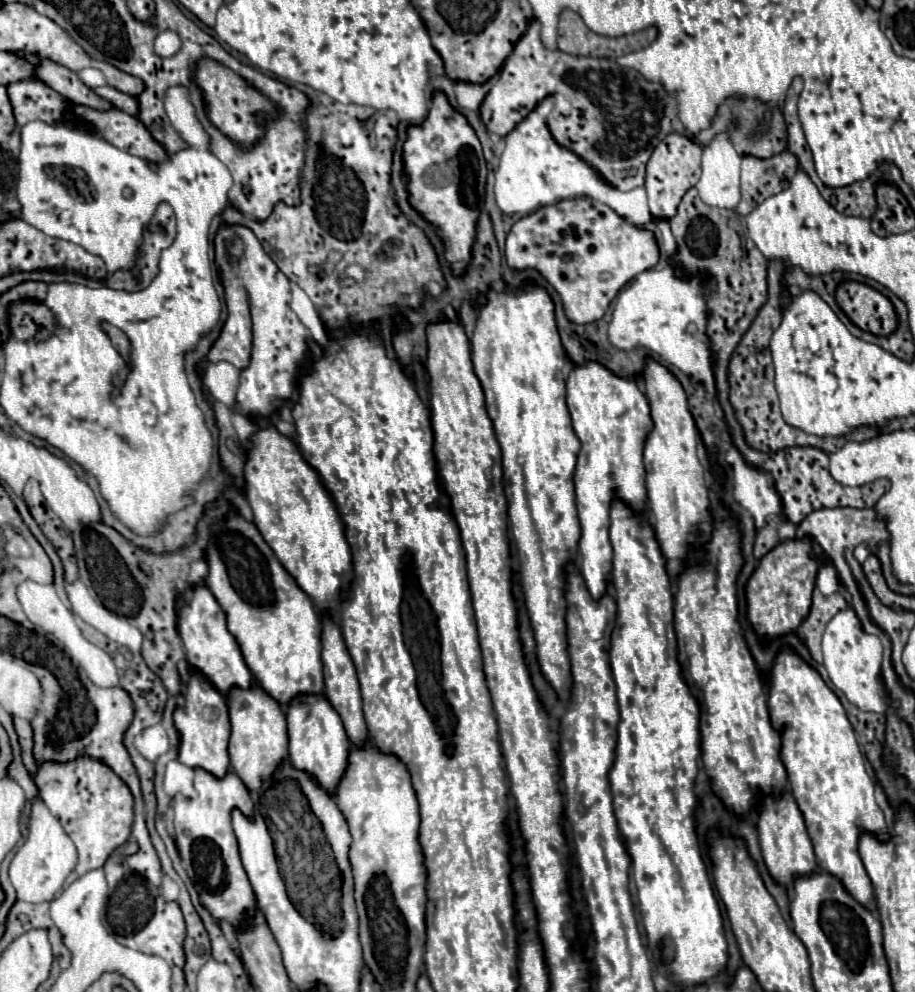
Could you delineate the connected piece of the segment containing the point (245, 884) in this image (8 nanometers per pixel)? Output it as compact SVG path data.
M194 768L194 790L194 798L184 798L182 794L174 796L174 832L182 866L190 878L198 878L196 890L210 914L218 922L228 920L238 928L242 920L252 918L256 896L252 894L252 886L240 862L230 812L232 808L240 808L244 814L252 814L252 798L246 784L232 770L228 770L226 776L216 778L202 768Z

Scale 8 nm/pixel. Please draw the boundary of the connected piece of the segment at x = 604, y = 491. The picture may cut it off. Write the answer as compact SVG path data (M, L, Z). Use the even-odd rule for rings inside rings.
M594 360L574 364L570 370L566 380L566 404L572 416L574 432L580 440L574 474L576 510L580 520L580 572L590 594L600 598L604 596L604 590L608 590L608 574L612 570L612 546L608 538L610 502L616 494L634 510L644 510L646 506L642 448L644 438L652 428L650 406L632 378L616 376L604 364Z

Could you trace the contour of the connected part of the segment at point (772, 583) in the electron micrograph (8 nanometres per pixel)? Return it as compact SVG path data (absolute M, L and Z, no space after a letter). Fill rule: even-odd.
M794 538L784 540L774 546L766 556L762 556L760 566L754 570L746 584L746 598L748 598L748 620L760 636L780 636L794 632L804 614L808 614L814 580L818 572L818 562L812 558L812 540Z

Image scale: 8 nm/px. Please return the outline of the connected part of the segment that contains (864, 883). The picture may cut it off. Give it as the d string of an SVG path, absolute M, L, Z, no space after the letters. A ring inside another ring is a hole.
M782 648L778 656L774 658L770 678L768 678L768 706L770 706L772 724L776 724L782 734L782 762L786 766L790 790L798 802L800 812L804 814L806 828L814 844L818 868L828 870L828 874L840 878L846 890L860 904L874 910L876 900L872 894L872 882L858 854L858 836L862 832L872 832L884 840L888 838L890 832L888 832L884 814L874 800L874 784L864 770L862 754L860 754L854 730L846 718L844 706L840 704L838 696L826 686L822 676L810 664L806 664L792 648Z

